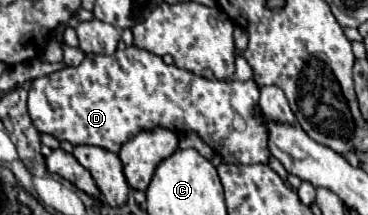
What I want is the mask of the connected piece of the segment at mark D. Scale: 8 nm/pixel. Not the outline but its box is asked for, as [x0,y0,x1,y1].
[27,45,271,165]

